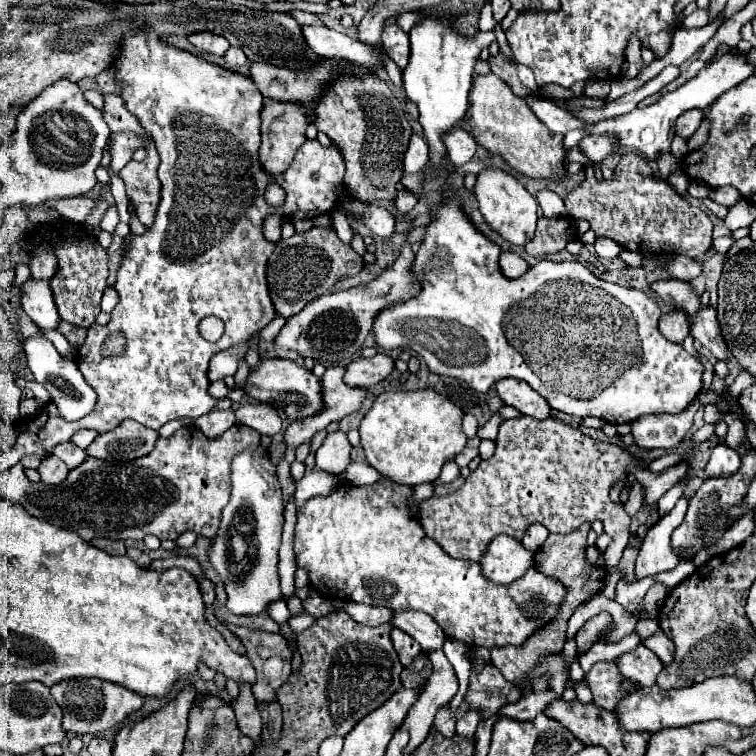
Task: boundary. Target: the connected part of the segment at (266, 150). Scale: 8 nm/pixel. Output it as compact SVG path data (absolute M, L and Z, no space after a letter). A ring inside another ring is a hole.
M266 101L262 111L262 145L260 145L260 163L272 175L280 175L288 169L298 147L306 141L308 127L308 107L286 103L286 101Z

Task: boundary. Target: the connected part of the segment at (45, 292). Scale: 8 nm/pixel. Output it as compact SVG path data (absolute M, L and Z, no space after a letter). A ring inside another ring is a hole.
M28 279L24 285L22 295L22 309L30 315L30 319L40 329L58 329L60 325L60 313L56 309L52 289L46 281L34 281Z

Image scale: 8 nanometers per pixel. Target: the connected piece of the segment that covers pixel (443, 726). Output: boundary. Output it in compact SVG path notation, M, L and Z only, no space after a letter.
M448 707L438 709L436 719L434 719L434 729L438 733L442 733L444 737L452 737L454 735L454 725L456 725L456 717Z

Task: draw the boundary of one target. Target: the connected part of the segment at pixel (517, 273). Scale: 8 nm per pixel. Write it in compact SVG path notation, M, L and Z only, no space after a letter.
M502 251L499 257L499 265L502 273L509 279L515 279L526 273L527 262L518 254Z

